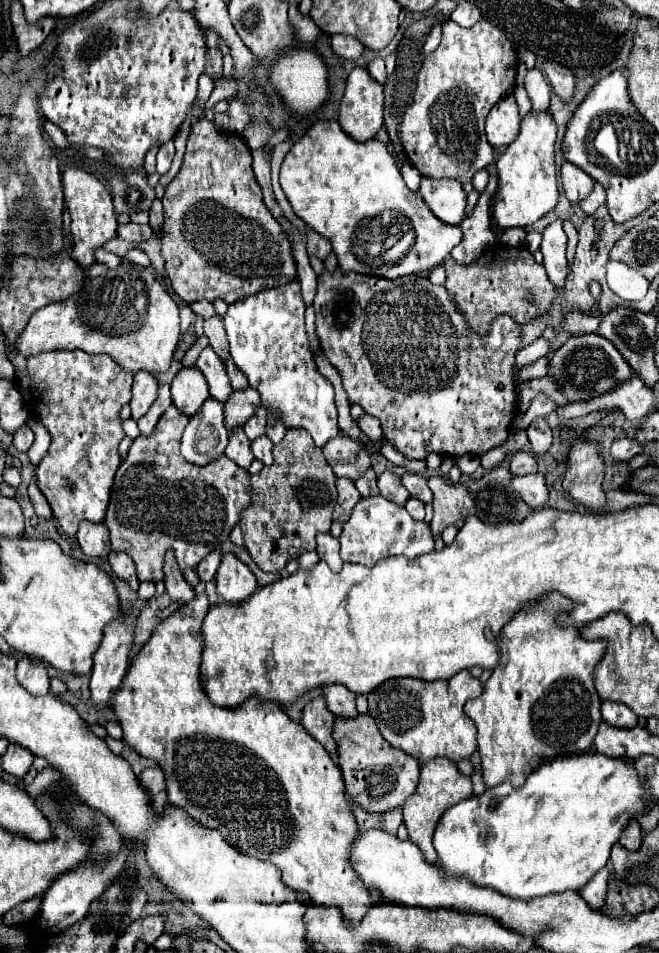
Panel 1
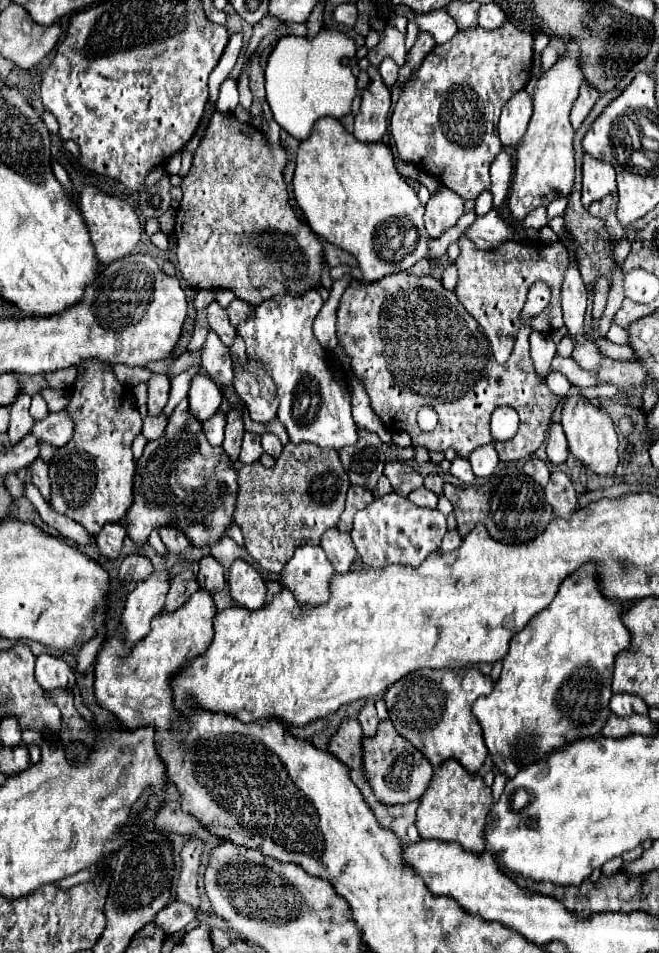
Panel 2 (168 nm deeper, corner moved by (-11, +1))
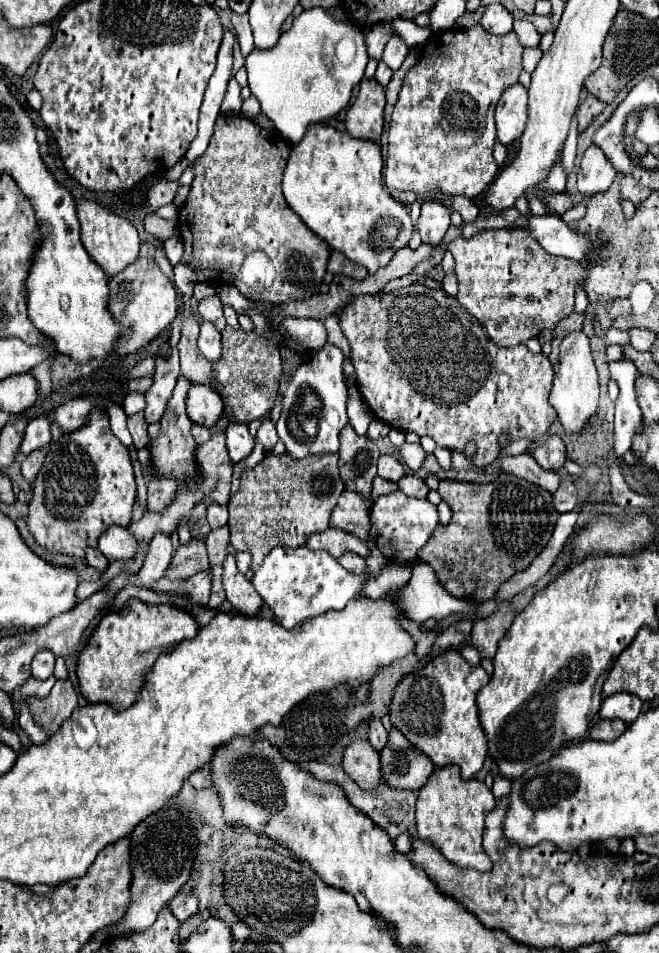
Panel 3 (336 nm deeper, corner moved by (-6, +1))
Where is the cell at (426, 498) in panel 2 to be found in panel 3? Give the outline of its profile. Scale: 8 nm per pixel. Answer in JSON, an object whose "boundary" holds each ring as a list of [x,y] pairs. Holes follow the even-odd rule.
{"boundary":[[[406,473],[406,475],[402,477],[402,481],[398,481],[398,487],[400,487],[400,491],[404,491],[406,495],[418,497],[418,499],[426,497],[428,491],[430,491],[428,485],[424,483],[424,479],[418,477],[416,473]]]}

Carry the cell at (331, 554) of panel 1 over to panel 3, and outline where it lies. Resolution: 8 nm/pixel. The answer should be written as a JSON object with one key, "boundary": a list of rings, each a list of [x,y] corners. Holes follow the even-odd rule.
{"boundary":[[[326,529],[322,533],[314,533],[308,537],[306,541],[306,547],[308,549],[322,549],[322,551],[328,551],[334,559],[338,559],[340,555],[344,555],[346,551],[352,551],[352,553],[358,553],[360,557],[366,558],[369,555],[363,541],[358,541],[356,537],[352,537],[350,533],[344,533],[340,529]]]}

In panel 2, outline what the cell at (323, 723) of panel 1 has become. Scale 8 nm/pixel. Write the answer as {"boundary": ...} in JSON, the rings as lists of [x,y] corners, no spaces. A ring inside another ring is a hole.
{"boundary":[[[345,717],[339,729],[331,735],[327,751],[333,753],[349,769],[361,769],[361,739],[363,731],[357,719]]]}

